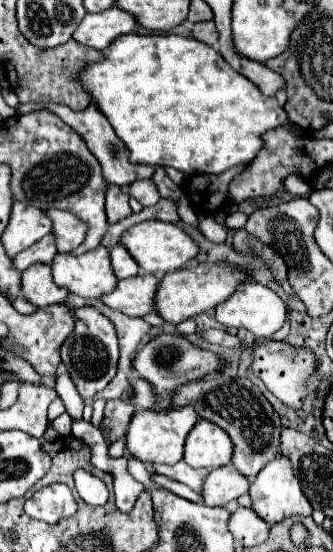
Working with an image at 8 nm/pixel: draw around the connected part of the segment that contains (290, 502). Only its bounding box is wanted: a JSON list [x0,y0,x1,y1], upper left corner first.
[250,454,312,526]

